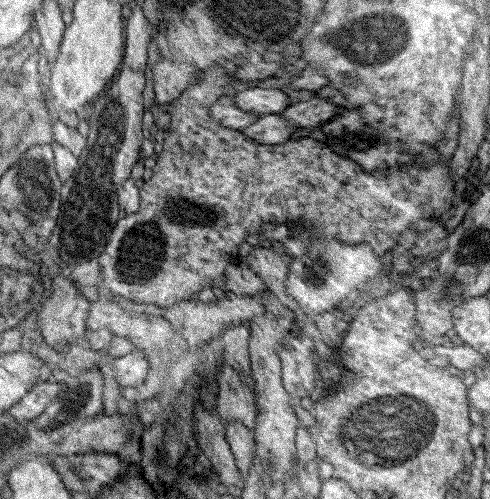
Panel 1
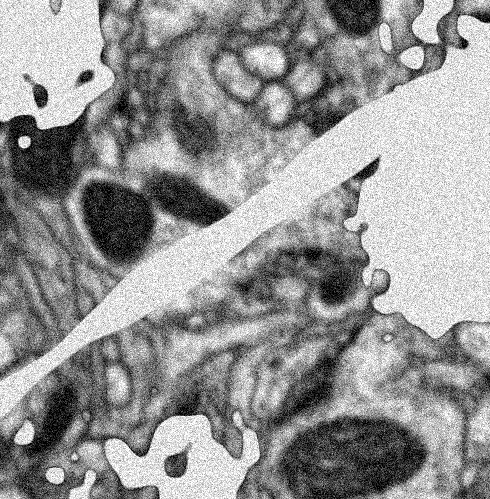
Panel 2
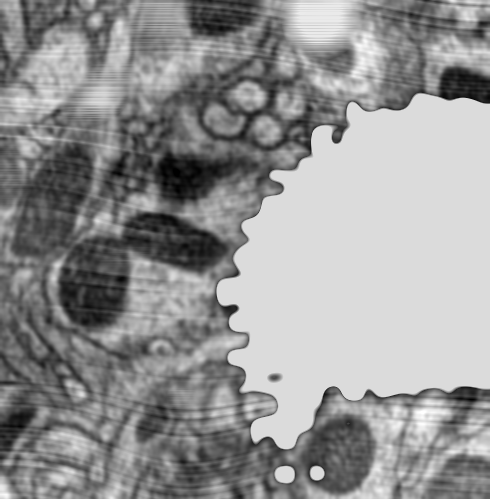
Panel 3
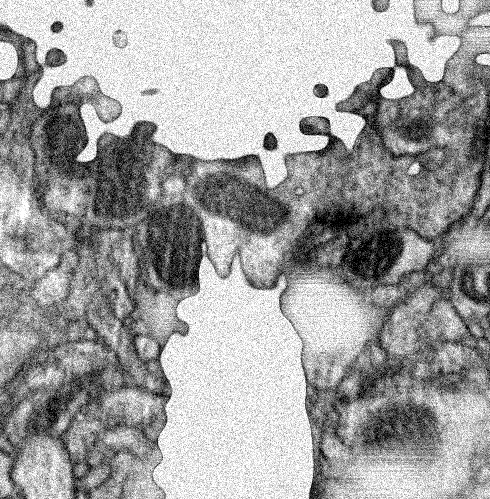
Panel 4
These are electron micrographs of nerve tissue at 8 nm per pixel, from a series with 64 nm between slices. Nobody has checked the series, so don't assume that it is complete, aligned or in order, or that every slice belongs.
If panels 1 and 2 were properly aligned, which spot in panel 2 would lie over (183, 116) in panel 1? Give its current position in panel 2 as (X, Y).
(179, 67)

